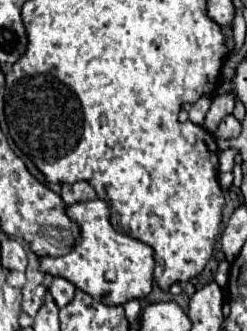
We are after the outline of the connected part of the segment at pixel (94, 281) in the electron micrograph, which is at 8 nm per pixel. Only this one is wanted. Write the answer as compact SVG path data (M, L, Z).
M95 199L87 203L75 203L67 207L67 213L81 225L83 241L77 241L71 253L63 255L61 259L41 257L39 269L53 277L69 279L77 289L85 291L103 305L125 305L131 299L147 297L153 289L153 249L129 235L117 233L111 227L111 209L107 201Z

